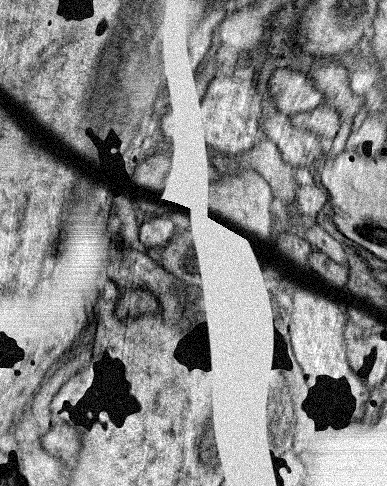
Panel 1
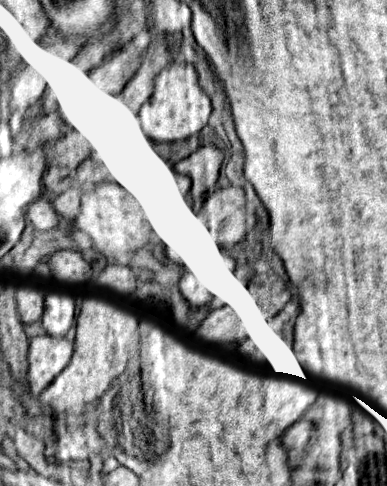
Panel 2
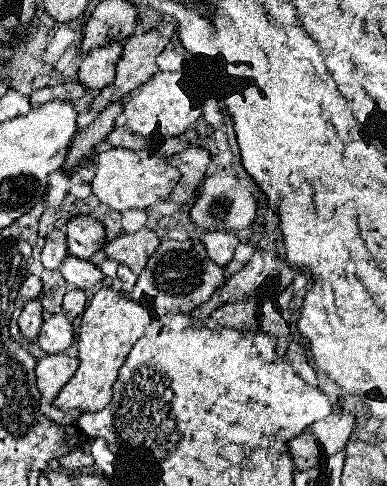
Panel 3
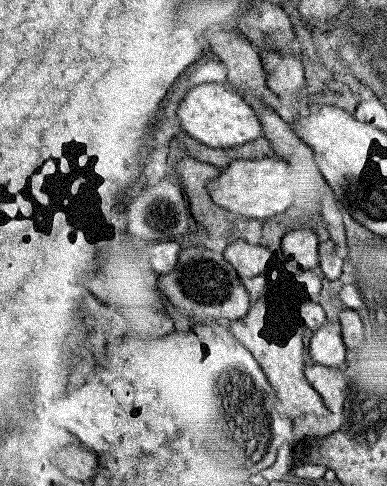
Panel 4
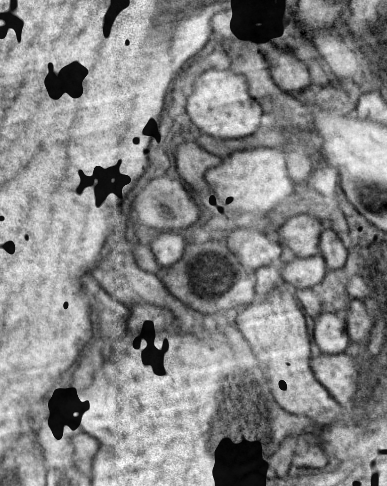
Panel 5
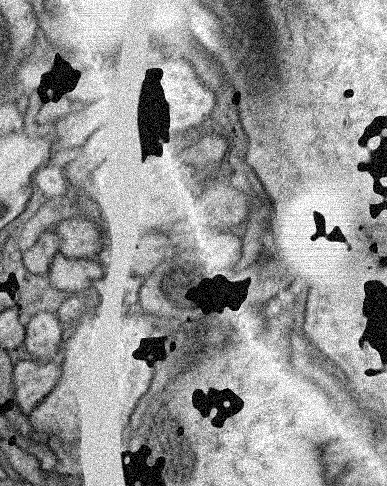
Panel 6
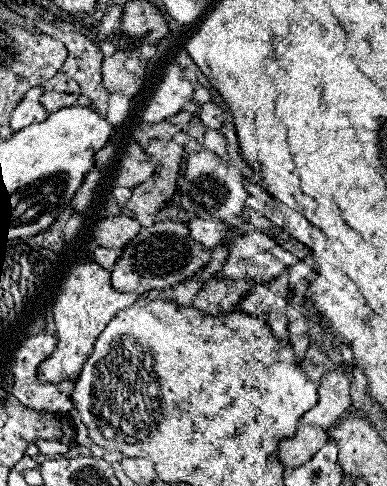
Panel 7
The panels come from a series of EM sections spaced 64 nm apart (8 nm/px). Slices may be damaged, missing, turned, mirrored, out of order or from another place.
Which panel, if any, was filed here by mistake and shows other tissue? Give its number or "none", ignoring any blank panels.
none

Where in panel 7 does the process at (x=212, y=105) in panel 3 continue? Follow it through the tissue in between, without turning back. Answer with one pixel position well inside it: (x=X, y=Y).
(x=211, y=114)

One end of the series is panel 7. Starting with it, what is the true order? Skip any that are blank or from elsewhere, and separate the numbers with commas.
7, 4, 3, 5, 2, 6, 1

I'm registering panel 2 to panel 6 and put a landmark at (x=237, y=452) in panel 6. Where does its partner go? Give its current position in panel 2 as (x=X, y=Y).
(x=214, y=443)

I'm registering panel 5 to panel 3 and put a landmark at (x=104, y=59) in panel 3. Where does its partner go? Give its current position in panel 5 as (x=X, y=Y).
(x=282, y=59)

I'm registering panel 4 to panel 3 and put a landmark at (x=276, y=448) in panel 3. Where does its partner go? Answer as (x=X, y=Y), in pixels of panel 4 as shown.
(x=108, y=458)

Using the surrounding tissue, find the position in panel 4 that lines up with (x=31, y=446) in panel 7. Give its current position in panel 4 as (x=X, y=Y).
(x=331, y=472)

